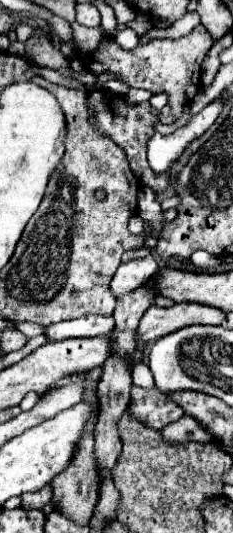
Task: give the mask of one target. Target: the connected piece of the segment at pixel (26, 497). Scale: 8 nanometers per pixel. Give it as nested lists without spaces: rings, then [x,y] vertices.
[[[50,485],[46,489],[42,489],[42,493],[24,493],[22,495],[22,509],[26,509],[26,511],[42,509],[50,499],[52,499]]]

